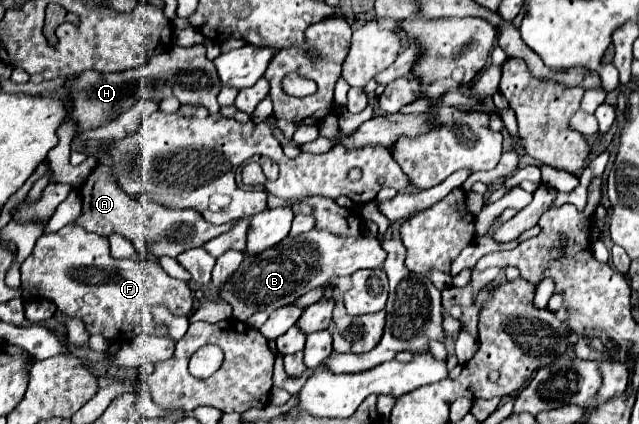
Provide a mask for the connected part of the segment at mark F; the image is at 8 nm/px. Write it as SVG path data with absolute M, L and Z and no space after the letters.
M65 225L55 233L45 233L37 239L33 253L21 263L21 285L25 289L25 299L29 297L45 297L57 305L63 313L71 317L81 317L91 335L103 335L109 343L123 343L123 337L129 339L129 333L137 333L139 329L151 331L153 335L165 335L167 329L153 321L151 309L155 305L167 307L173 315L189 315L193 307L193 297L187 281L175 279L163 271L157 261L141 261L141 259L115 259L109 253L109 241L97 233L89 233L79 225Z

